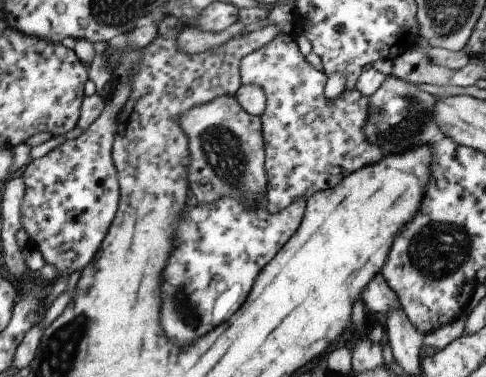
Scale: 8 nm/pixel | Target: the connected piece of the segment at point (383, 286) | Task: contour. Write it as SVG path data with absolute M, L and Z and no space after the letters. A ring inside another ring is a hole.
M381 272L380 274L376 274L370 280L370 284L364 288L362 300L364 300L363 304L367 312L370 313L388 313L391 309L400 307L397 295L387 284Z

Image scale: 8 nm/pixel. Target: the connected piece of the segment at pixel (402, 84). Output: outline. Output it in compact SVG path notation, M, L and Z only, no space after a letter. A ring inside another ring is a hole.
M394 74L382 77L382 83L369 98L367 122L362 133L369 144L380 148L384 156L404 155L407 151L430 145L441 137L441 129L435 122L436 96L424 92L416 83L397 78Z

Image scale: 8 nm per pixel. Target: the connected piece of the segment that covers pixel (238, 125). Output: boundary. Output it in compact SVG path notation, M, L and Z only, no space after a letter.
M215 97L208 103L185 111L179 124L190 142L188 182L200 204L216 201L224 195L244 201L259 201L267 190L265 149L261 119L245 112L236 97Z

